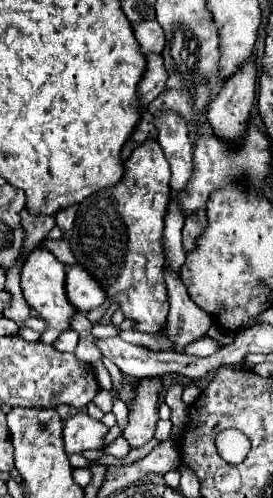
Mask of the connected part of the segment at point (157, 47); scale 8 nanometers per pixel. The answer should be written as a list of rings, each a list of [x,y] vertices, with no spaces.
[[[141,21],[139,25],[133,25],[135,37],[139,41],[141,53],[149,55],[149,53],[161,53],[165,47],[165,33],[159,27],[157,21]]]

